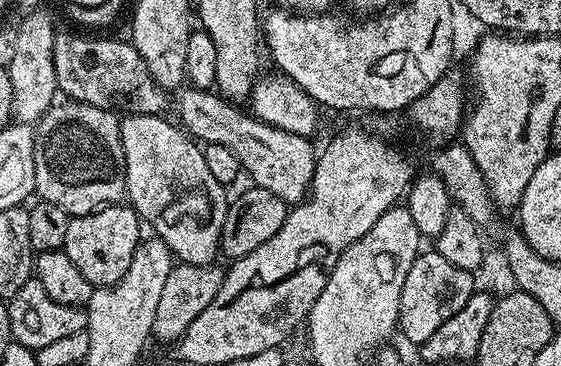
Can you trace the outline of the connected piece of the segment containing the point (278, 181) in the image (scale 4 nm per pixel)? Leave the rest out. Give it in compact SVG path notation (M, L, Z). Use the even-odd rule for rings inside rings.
M186 86L177 96L177 123L195 141L203 145L228 146L232 154L236 154L241 171L250 175L249 183L253 187L276 194L276 198L286 201L290 206L305 200L310 182L314 179L316 159L316 148L310 145L311 141L307 137L268 126L249 111L240 112L235 103L214 90Z

